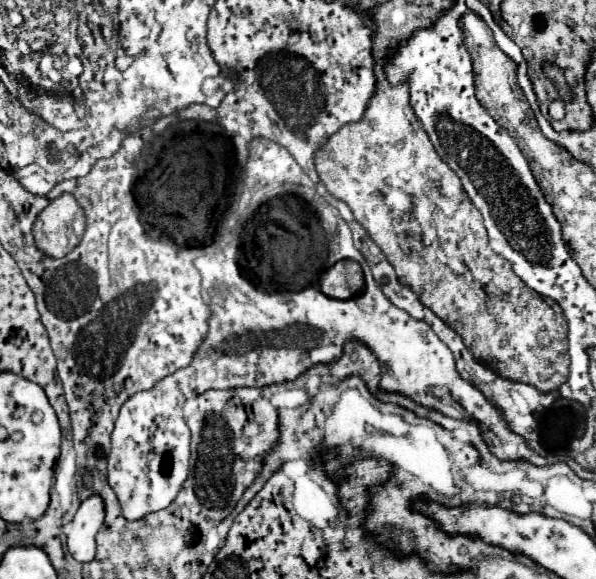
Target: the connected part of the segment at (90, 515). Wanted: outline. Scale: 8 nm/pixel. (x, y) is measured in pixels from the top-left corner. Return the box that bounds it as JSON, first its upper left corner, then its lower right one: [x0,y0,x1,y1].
[65,496,105,562]

